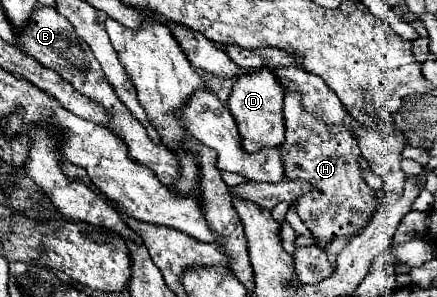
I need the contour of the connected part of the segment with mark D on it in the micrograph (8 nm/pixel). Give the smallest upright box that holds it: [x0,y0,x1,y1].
[228,68,284,152]

